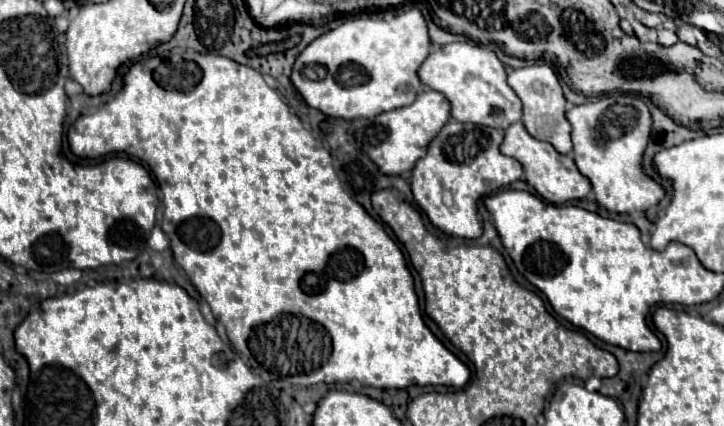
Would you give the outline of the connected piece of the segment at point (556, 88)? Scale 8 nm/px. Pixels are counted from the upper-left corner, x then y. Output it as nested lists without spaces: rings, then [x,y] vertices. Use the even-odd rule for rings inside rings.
[[[534,64],[527,68],[517,68],[509,74],[509,86],[515,90],[515,94],[523,102],[523,124],[525,124],[527,132],[537,140],[545,140],[545,142],[553,144],[557,152],[569,154],[573,150],[573,144],[571,144],[571,124],[565,118],[567,100],[563,96],[559,78],[553,68],[548,64]]]

